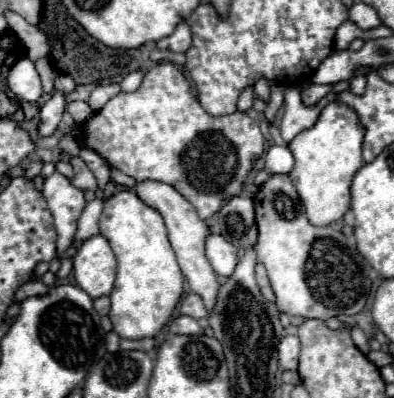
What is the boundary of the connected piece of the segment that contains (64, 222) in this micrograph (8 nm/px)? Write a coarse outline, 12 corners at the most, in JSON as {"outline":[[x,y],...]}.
{"outline":[[55,171],[43,197],[57,231],[57,255],[73,243],[85,193]]}

